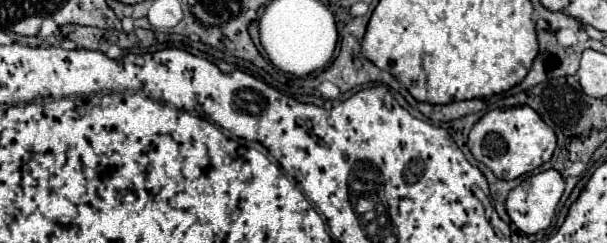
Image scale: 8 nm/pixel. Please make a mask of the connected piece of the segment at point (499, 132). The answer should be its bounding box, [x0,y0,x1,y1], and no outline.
[468,105,556,179]

